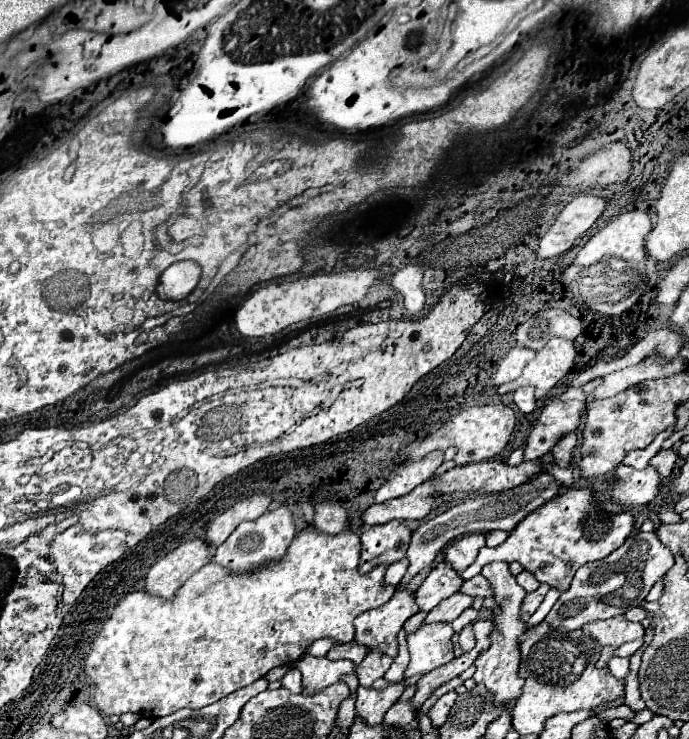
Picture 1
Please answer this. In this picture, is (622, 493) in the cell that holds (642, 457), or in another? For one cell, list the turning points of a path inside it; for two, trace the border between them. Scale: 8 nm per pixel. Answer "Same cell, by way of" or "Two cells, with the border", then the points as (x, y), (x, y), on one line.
Two cells, with the border (622, 463), (628, 466), (633, 466), (635, 469), (638, 470), (643, 470), (644, 468), (646, 468), (646, 466), (649, 465)

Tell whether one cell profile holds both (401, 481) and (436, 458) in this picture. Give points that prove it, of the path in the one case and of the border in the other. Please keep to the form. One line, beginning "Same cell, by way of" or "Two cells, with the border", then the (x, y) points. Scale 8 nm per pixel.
Same cell, by way of (423, 465)

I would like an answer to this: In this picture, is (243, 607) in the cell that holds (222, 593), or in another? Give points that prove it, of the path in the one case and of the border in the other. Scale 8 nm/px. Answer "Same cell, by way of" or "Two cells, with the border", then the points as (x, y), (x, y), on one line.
Same cell, by way of (224, 602)

